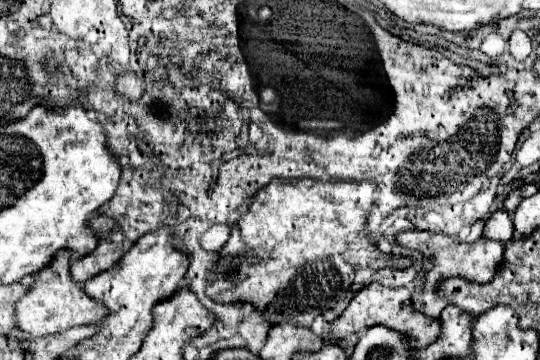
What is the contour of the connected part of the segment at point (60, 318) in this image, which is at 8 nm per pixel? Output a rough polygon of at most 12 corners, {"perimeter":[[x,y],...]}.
{"perimeter":[[58,252],[16,304],[30,336],[100,322],[108,308]]}

